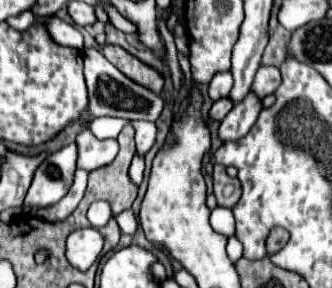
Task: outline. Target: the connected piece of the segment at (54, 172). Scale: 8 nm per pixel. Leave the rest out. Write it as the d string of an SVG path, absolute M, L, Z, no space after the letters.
M75 143L49 155L33 175L33 183L27 191L25 205L49 207L61 201L73 183L75 169L77 169Z

